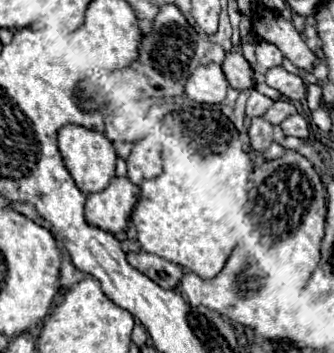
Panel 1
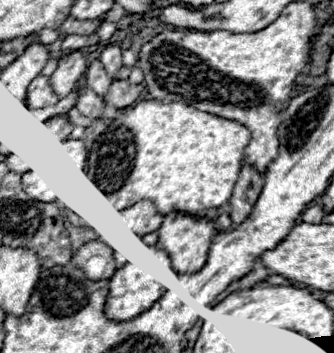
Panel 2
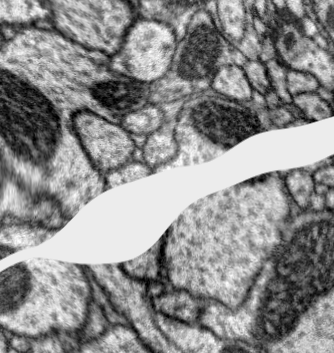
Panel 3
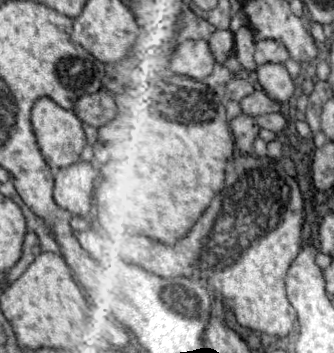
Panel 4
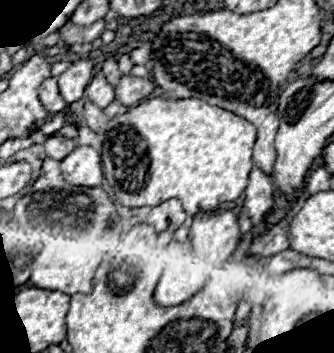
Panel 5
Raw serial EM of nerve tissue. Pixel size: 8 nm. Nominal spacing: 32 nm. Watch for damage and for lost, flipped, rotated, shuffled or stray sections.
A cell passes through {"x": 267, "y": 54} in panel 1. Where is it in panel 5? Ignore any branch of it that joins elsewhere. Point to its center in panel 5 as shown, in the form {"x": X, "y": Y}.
{"x": 50, "y": 96}

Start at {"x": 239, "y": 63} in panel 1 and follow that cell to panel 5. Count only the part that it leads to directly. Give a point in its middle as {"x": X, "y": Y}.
{"x": 56, "y": 147}

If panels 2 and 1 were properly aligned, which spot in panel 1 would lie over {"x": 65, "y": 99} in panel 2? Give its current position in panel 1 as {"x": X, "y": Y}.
{"x": 262, "y": 82}

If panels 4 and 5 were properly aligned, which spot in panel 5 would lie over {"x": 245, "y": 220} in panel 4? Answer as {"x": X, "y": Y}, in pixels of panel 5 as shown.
{"x": 216, "y": 70}

